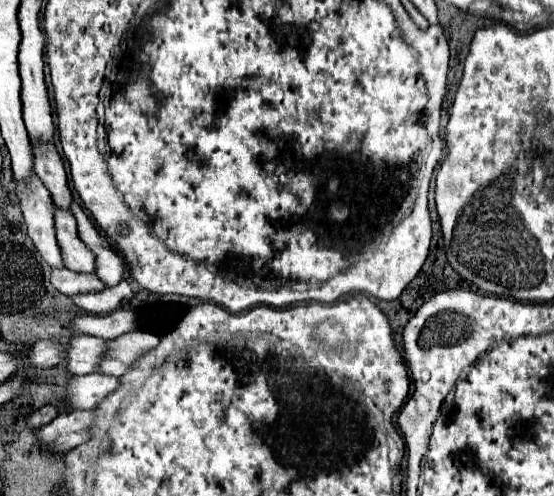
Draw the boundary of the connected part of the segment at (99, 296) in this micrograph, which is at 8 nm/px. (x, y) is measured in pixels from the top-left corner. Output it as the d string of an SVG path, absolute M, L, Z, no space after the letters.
M122 281L122 283L118 283L118 287L108 287L106 291L90 293L90 295L76 295L72 301L86 313L106 315L106 313L120 309L122 303L130 301L132 297L134 297L132 287L126 281Z

